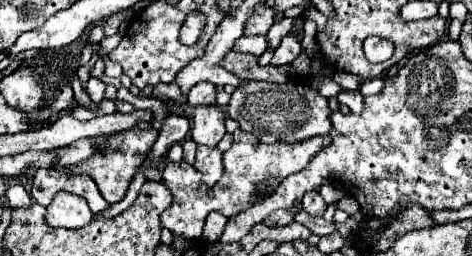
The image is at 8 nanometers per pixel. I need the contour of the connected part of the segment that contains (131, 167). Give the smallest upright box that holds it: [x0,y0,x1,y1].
[53,128,157,204]

